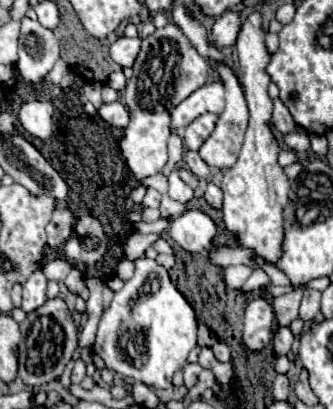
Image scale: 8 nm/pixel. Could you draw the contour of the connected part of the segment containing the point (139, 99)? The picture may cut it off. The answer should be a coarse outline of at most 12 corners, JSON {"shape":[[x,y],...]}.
{"shape":[[177,25],[143,39],[119,143],[135,179],[167,163],[171,115],[209,63]]}

